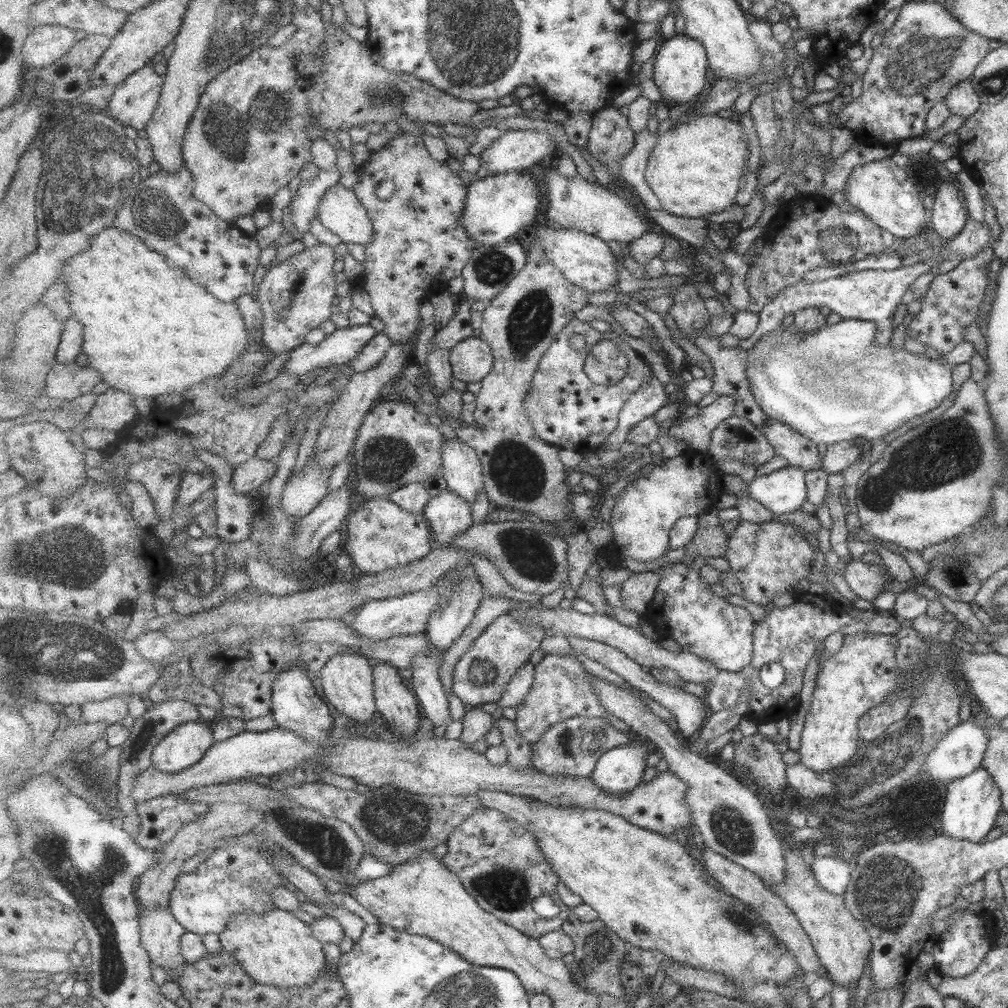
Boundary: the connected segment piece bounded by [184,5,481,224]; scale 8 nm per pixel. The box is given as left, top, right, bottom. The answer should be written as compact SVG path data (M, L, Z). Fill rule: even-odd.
M309 5L302 6L294 12L292 23L296 26L296 33L289 42L286 42L280 47L269 44L263 45L251 54L246 55L241 62L234 64L229 70L226 70L208 84L206 94L201 97L199 108L184 138L184 159L186 160L186 166L191 171L191 174L193 174L193 181L196 183L194 195L200 202L206 203L207 206L211 207L213 213L217 214L217 217L229 223L234 224L239 216L253 216L257 214L257 211L261 211L262 208L270 207L270 203L273 202L273 196L281 188L287 187L291 180L301 172L301 168L307 162L313 160L313 156L309 153L309 148L314 143L314 140L311 140L311 132L314 131L314 128L319 128L318 139L324 139L323 133L325 130L332 130L333 132L339 129L348 131L353 124L363 125L365 122L382 122L384 124L391 122L391 120L397 122L398 117L407 118L410 121L417 120L433 124L436 124L436 122L458 123L467 120L467 118L471 118L473 114L481 111L481 108L477 107L478 102L452 96L428 82L423 82L412 74L403 74L387 70L374 60L367 41L358 42L354 40L339 25L331 21L325 21L320 11L315 11Z

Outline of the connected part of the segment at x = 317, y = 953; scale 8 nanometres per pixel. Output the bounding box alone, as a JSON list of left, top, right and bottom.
[219,909,329,988]

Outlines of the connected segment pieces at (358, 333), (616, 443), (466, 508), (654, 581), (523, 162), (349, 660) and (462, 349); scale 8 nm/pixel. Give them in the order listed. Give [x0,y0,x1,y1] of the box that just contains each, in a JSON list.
[[283,324,377,376],[603,376,671,450],[424,489,474,545],[619,571,661,612],[479,130,557,175],[322,650,378,723],[450,337,495,382]]

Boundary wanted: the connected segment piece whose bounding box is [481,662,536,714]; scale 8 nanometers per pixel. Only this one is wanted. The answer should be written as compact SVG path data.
M531 662L525 664L523 669L519 669L515 677L509 682L509 687L503 696L503 699L499 703L487 703L481 706L481 710L486 714L490 714L496 708L503 709L506 713L509 711L515 711L519 704L523 703L523 700L527 698L535 682L536 666L533 666Z

